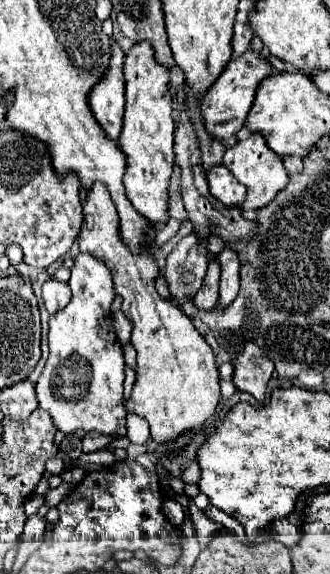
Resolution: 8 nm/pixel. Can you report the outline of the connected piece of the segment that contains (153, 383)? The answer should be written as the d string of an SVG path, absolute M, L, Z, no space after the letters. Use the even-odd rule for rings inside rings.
M94 183L84 197L84 225L78 235L80 251L90 253L96 259L104 261L112 271L114 291L122 295L122 313L128 321L132 321L132 345L138 353L138 379L132 389L132 397L126 401L126 409L138 413L150 423L150 435L156 443L168 443L176 439L180 433L190 429L200 429L206 419L214 415L214 409L220 399L220 385L218 385L218 365L214 361L214 353L208 343L200 337L192 321L176 307L172 301L162 299L156 293L154 281L158 277L158 263L152 257L150 247L142 247L140 253L132 253L128 245L120 237L120 217L110 199L108 189L102 183Z

